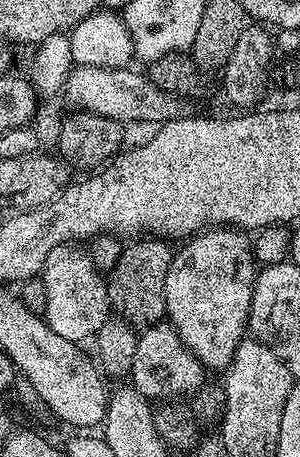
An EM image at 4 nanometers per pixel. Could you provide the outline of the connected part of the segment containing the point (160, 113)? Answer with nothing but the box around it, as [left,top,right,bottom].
[66,65,197,124]

